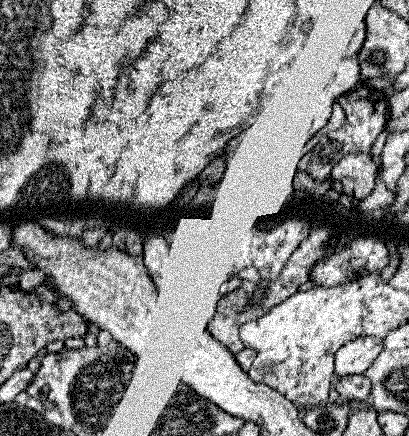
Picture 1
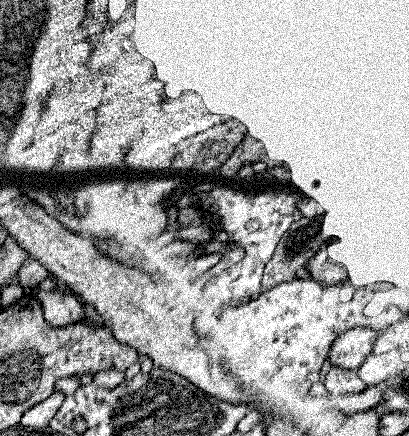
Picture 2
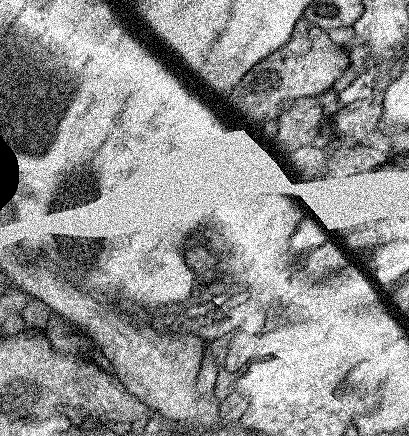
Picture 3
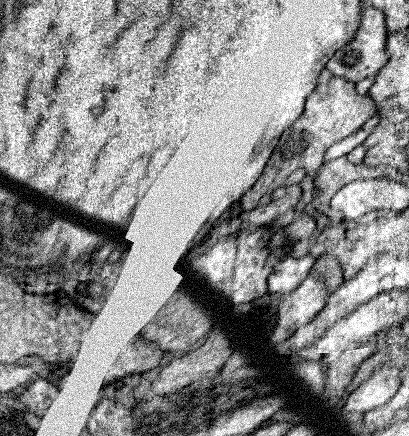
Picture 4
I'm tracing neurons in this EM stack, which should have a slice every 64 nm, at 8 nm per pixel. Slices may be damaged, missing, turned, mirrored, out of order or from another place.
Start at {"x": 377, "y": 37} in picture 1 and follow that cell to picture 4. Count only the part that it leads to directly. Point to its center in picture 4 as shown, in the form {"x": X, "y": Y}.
{"x": 361, "y": 59}

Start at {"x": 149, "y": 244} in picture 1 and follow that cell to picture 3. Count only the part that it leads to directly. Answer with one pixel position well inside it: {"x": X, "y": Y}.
{"x": 208, "y": 373}

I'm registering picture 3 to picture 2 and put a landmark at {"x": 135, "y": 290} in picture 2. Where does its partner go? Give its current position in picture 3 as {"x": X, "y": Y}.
{"x": 144, "y": 342}

